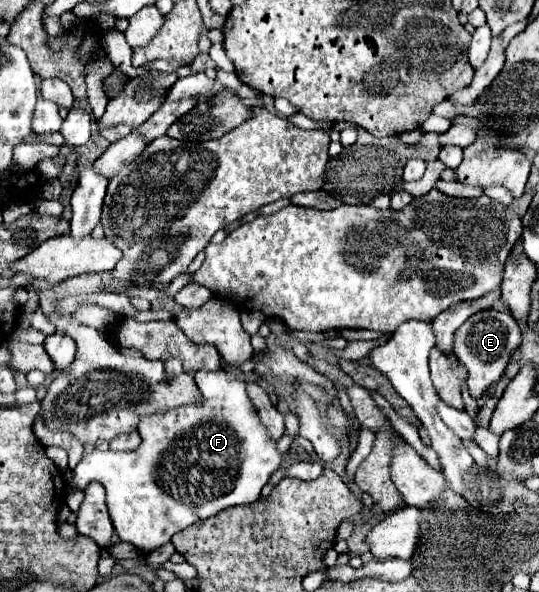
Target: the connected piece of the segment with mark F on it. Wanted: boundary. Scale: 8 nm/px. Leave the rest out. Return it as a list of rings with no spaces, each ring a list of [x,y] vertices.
[[[199,370],[195,374],[195,382],[203,394],[203,402],[141,418],[139,434],[143,442],[137,450],[113,452],[95,448],[85,454],[73,470],[71,482],[79,490],[85,490],[87,484],[95,480],[105,486],[109,498],[109,514],[119,538],[145,554],[167,544],[179,530],[185,530],[187,526],[205,520],[223,508],[255,502],[261,494],[261,488],[269,482],[269,476],[281,466],[283,460],[283,454],[277,450],[277,442],[271,440],[259,420],[255,406],[245,392],[243,380],[225,370]]]

